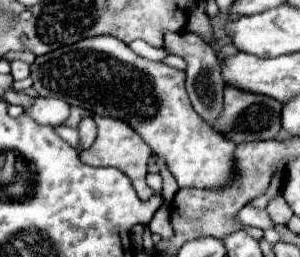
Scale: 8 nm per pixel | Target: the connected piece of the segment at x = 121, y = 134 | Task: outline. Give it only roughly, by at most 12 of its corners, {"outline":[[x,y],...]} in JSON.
{"outline":[[93,116],[97,140],[81,160],[125,172],[137,196],[145,184],[151,148],[123,120]]}

